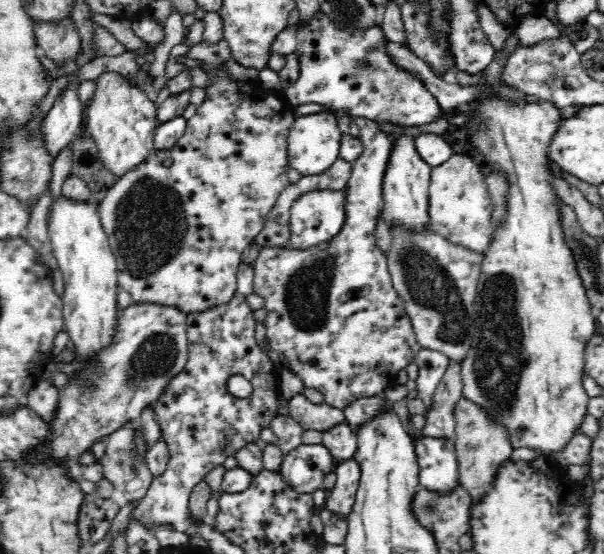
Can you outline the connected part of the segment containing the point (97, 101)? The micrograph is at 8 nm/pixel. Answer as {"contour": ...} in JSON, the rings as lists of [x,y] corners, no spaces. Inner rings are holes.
{"contour":[[[116,72],[102,73],[97,78],[96,90],[87,108],[88,135],[94,139],[102,165],[118,179],[154,152],[154,133],[160,123],[155,102],[136,85],[131,86],[127,79]]]}

